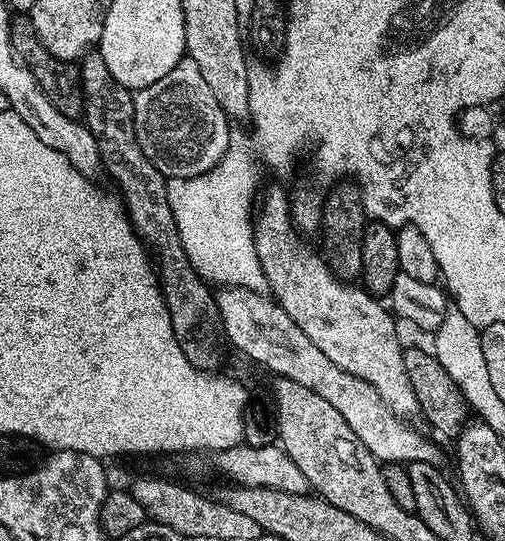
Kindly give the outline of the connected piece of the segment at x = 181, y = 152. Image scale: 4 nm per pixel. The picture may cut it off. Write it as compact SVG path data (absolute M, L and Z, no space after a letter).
M184 56L164 76L148 88L134 94L134 115L136 116L136 140L145 149L148 160L167 178L195 178L213 167L231 149L231 119L220 108L220 100L212 96L196 60Z

